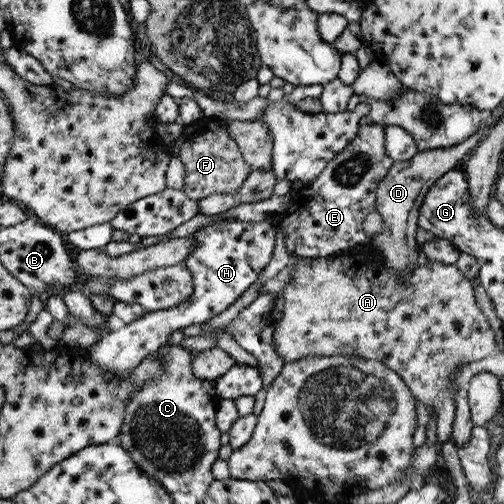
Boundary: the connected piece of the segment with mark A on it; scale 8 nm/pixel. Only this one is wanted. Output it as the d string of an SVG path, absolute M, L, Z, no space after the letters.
M370 242L353 245L328 257L309 257L308 264L295 265L281 290L283 306L274 330L274 347L282 362L334 355L382 362L401 377L415 399L430 406L436 424L436 440L440 444L451 436L456 407L454 396L457 388L450 387L450 380L454 378L458 366L498 352L493 332L475 303L470 280L461 274L454 263L430 261L419 252L421 246L417 246L416 263L404 281L396 281L385 265L381 266L381 271L377 270L377 262L371 262L376 249L373 247L373 252L369 252L371 246L366 245Z

